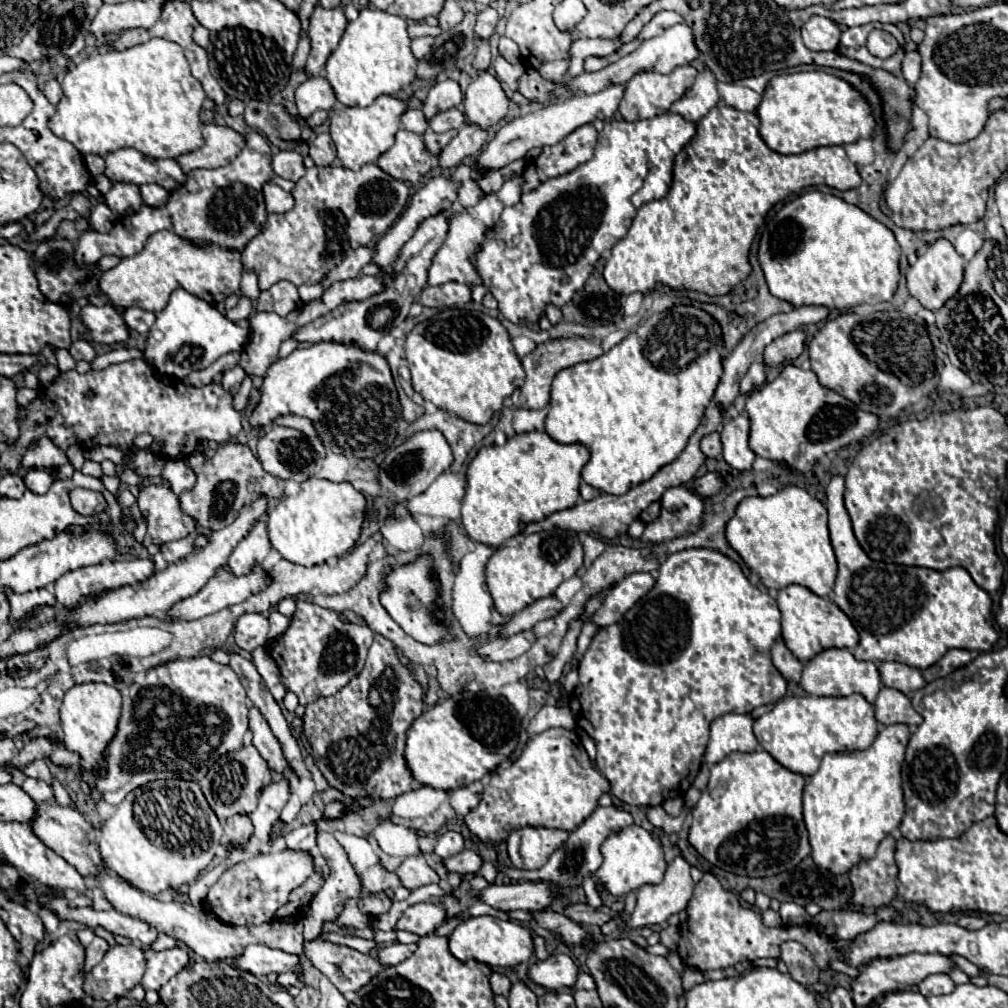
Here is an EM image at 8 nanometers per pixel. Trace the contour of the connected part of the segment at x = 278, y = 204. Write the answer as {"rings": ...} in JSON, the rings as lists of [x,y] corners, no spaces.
{"rings":[[[268,181],[264,185],[264,199],[266,199],[266,209],[268,213],[286,213],[294,207],[294,197],[292,193],[284,191],[276,183]]]}

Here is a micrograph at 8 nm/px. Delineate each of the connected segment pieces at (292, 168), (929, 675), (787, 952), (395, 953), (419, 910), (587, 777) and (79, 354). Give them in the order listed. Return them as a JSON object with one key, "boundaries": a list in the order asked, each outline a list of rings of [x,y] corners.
{"boundaries":[[[[278,151],[272,159],[272,169],[278,177],[290,181],[298,181],[306,173],[302,157],[296,151]]],[[[950,649],[950,653],[946,653],[946,655],[942,657],[942,661],[938,661],[938,663],[934,663],[932,667],[924,669],[922,675],[924,675],[926,681],[934,681],[934,679],[938,679],[938,677],[950,675],[954,669],[966,665],[970,659],[972,659],[972,657],[970,657],[970,651],[966,651],[966,649]]],[[[784,941],[780,945],[780,959],[784,959],[786,967],[788,967],[788,973],[802,985],[810,985],[814,981],[818,981],[818,965],[816,961],[812,959],[810,951],[796,943],[796,941]]],[[[402,943],[384,945],[382,949],[378,949],[378,959],[384,965],[398,965],[406,957],[410,957],[410,953],[414,953],[414,949],[416,949],[416,945],[402,945]]],[[[416,903],[410,905],[404,915],[398,919],[396,927],[402,931],[410,931],[416,935],[430,935],[446,923],[446,909],[436,903]]],[[[546,729],[528,741],[518,761],[490,777],[482,791],[484,797],[466,817],[466,825],[476,837],[492,843],[504,841],[522,825],[574,831],[596,809],[604,793],[610,793],[610,781],[594,769],[580,737],[566,729]]],[[[78,339],[78,341],[72,343],[70,353],[72,353],[72,357],[78,359],[78,361],[80,361],[80,359],[84,359],[84,361],[92,361],[92,359],[96,357],[96,351],[92,349],[92,345],[90,345],[88,341],[82,341],[82,339]]]]}

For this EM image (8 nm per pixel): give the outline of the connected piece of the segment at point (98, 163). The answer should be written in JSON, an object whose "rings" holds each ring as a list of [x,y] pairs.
{"rings":[[[90,153],[90,155],[86,155],[84,159],[86,159],[86,167],[90,169],[92,175],[98,175],[98,173],[104,171],[104,159],[102,159],[100,155],[92,155],[92,153]]]}

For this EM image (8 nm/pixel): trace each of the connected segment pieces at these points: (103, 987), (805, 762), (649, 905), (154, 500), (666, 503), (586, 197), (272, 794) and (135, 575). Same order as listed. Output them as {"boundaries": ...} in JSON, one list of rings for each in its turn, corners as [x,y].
{"boundaries":[[[[128,943],[110,947],[104,959],[86,975],[84,991],[92,999],[118,999],[134,989],[144,975],[144,949]]],[[[860,693],[850,697],[782,697],[772,711],[754,721],[758,743],[786,769],[810,777],[826,753],[868,749],[878,735],[874,705]]],[[[676,857],[658,885],[642,885],[642,889],[636,891],[638,903],[626,925],[662,925],[670,915],[686,909],[692,893],[694,881],[690,877],[690,865],[682,857]]],[[[148,485],[137,497],[140,511],[148,517],[148,543],[168,543],[182,539],[194,531],[196,521],[180,511],[178,495],[164,485]]],[[[684,487],[668,489],[662,495],[662,513],[660,517],[648,525],[640,537],[644,545],[660,545],[662,541],[670,541],[680,537],[688,525],[702,523],[704,519],[704,503],[694,497]]],[[[672,113],[632,123],[610,119],[598,133],[598,145],[590,161],[562,177],[544,181],[538,189],[524,193],[516,205],[506,207],[498,225],[486,233],[486,245],[474,253],[474,267],[478,269],[484,287],[498,301],[500,313],[512,323],[538,323],[548,305],[562,307],[572,301],[574,293],[584,287],[602,251],[612,249],[622,237],[626,237],[638,207],[662,199],[668,193],[674,157],[686,143],[690,143],[694,133],[696,125]]],[[[288,779],[274,781],[262,791],[262,797],[260,797],[260,803],[258,803],[256,811],[250,813],[250,819],[254,823],[254,835],[248,841],[248,845],[244,847],[244,851],[248,851],[248,853],[266,851],[266,847],[270,843],[272,825],[280,817],[280,811],[286,805],[288,797],[290,797]]],[[[136,559],[136,561],[108,561],[108,563],[98,563],[98,565],[88,565],[70,573],[64,573],[56,583],[54,583],[54,595],[60,605],[72,609],[80,603],[82,597],[90,593],[102,593],[106,589],[116,589],[124,585],[134,585],[144,579],[148,579],[154,573],[154,565],[150,559]]]]}

